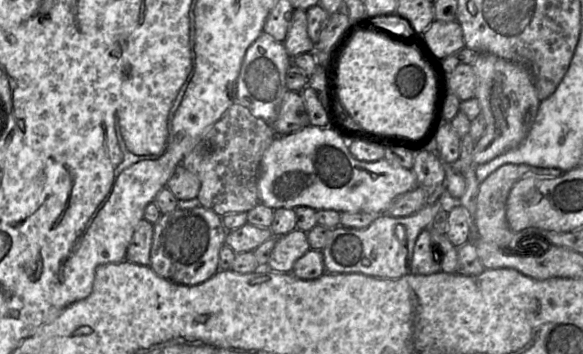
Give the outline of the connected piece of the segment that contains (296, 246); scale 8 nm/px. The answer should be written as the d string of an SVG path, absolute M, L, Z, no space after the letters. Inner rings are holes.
M296 228L283 236L276 237L268 266L273 271L292 272L294 263L310 249L307 232Z

